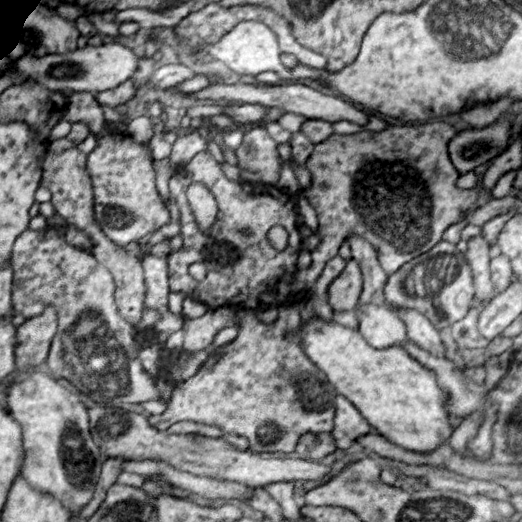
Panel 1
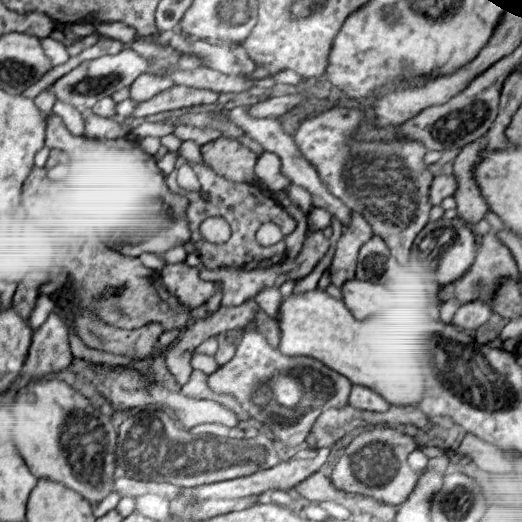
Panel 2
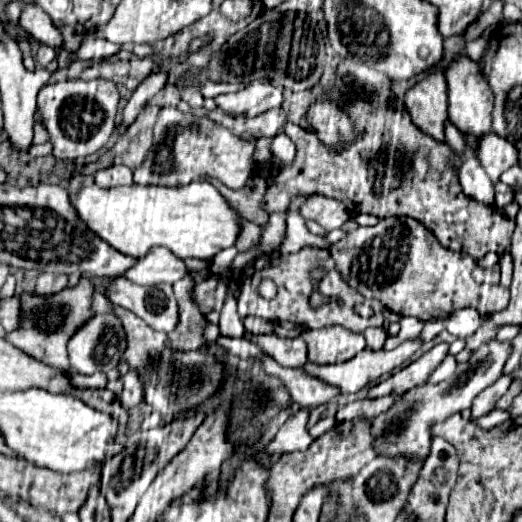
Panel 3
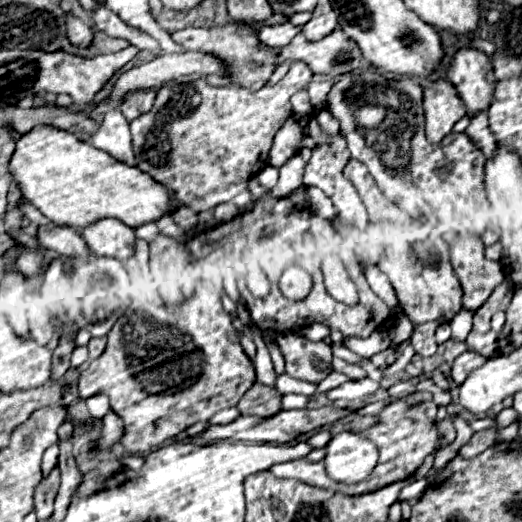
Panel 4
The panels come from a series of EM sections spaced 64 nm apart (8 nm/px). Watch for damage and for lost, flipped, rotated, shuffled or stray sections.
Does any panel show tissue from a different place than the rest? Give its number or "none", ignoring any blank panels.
none

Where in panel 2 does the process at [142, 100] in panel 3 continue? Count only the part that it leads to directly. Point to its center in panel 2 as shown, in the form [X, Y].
[286, 474]

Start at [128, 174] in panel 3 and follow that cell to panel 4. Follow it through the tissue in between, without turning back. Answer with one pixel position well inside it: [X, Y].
[113, 137]

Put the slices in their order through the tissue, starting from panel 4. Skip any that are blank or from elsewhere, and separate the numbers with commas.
4, 1, 2, 3

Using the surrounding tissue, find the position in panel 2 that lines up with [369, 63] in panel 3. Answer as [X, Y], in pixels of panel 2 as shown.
[85, 403]

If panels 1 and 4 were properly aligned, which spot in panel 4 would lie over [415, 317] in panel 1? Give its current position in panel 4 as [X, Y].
[90, 262]

